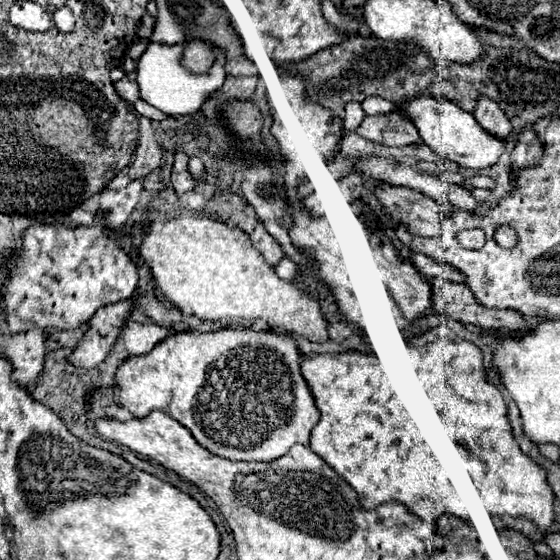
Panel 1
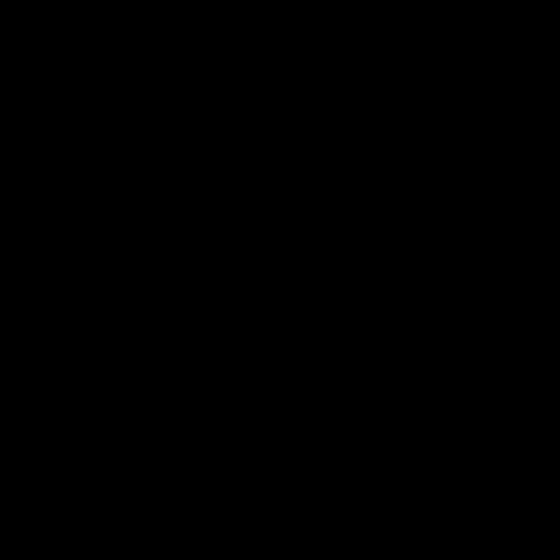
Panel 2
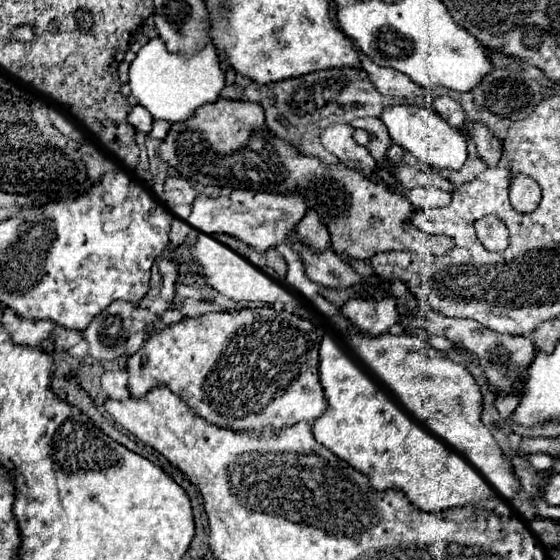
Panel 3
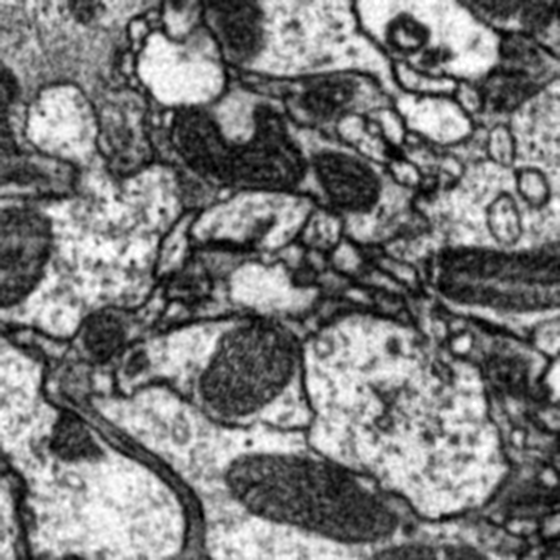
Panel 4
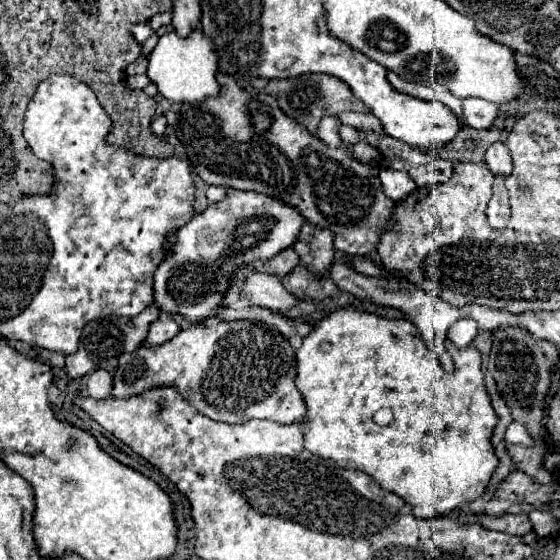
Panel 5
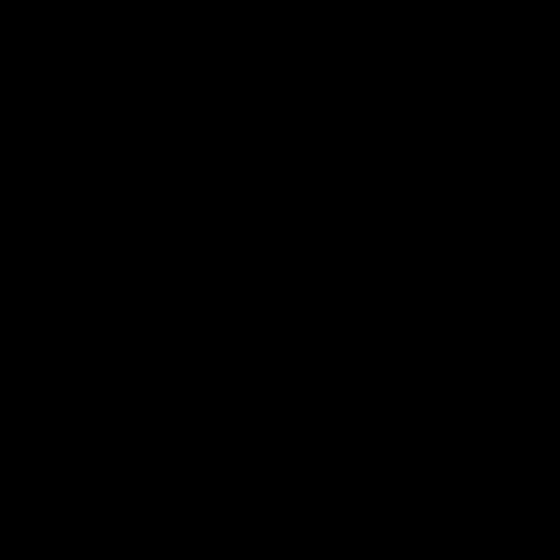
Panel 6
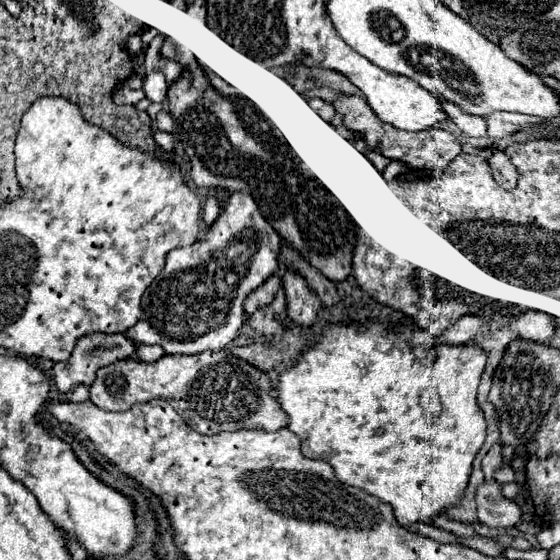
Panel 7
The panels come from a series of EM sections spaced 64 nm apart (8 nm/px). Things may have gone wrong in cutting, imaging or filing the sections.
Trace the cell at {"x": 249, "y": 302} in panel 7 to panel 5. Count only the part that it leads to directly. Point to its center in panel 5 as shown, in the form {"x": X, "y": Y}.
{"x": 281, "y": 265}

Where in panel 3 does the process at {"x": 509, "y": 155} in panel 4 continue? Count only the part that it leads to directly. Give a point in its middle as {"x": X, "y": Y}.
{"x": 490, "y": 149}

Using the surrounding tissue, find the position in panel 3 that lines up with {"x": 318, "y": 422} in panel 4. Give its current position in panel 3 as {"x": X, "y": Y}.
{"x": 326, "y": 411}

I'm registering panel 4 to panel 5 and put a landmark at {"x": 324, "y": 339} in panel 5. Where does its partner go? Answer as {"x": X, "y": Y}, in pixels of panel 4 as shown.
{"x": 323, "y": 339}

